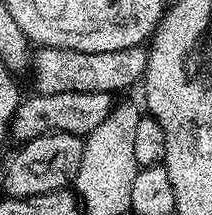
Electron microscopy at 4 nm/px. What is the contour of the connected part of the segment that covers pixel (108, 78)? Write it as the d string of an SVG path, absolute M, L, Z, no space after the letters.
M42 46L36 47L33 52L33 59L29 64L29 73L35 79L34 91L40 96L45 94L65 94L66 92L109 92L118 94L123 92L126 88L131 88L140 83L143 79L143 72L147 69L147 48L140 46L138 48L126 48L125 50L105 50L104 52L82 52L81 50L65 50L64 48L44 48Z

